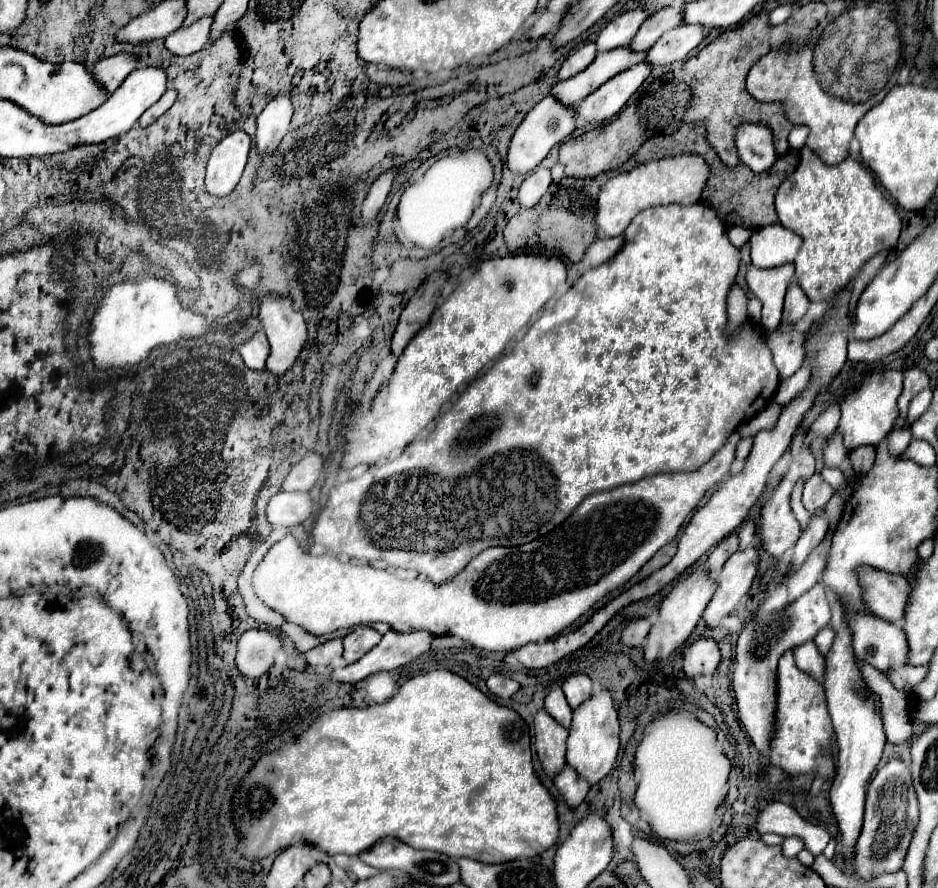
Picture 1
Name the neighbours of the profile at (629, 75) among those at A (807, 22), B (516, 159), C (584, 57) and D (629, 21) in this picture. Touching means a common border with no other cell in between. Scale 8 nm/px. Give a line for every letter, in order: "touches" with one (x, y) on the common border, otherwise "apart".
A: touches (619, 113)
B: touches (576, 114)
C: apart
D: apart

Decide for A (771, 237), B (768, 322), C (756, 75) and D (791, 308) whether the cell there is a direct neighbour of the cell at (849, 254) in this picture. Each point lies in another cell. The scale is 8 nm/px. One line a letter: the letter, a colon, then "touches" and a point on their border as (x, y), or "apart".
A: touches (797, 234)
B: touches (794, 272)
C: touches (822, 158)
D: touches (803, 291)

